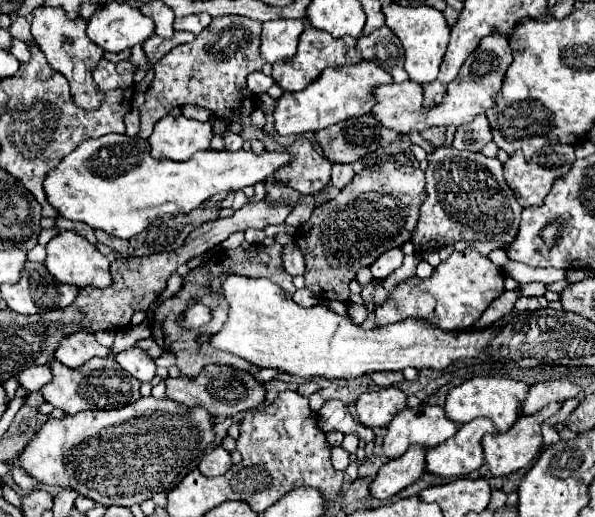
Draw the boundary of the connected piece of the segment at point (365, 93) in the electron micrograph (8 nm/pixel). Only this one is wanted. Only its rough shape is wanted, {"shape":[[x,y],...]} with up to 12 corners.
{"shape":[[373,62],[325,68],[275,108],[281,136],[369,114]]}

